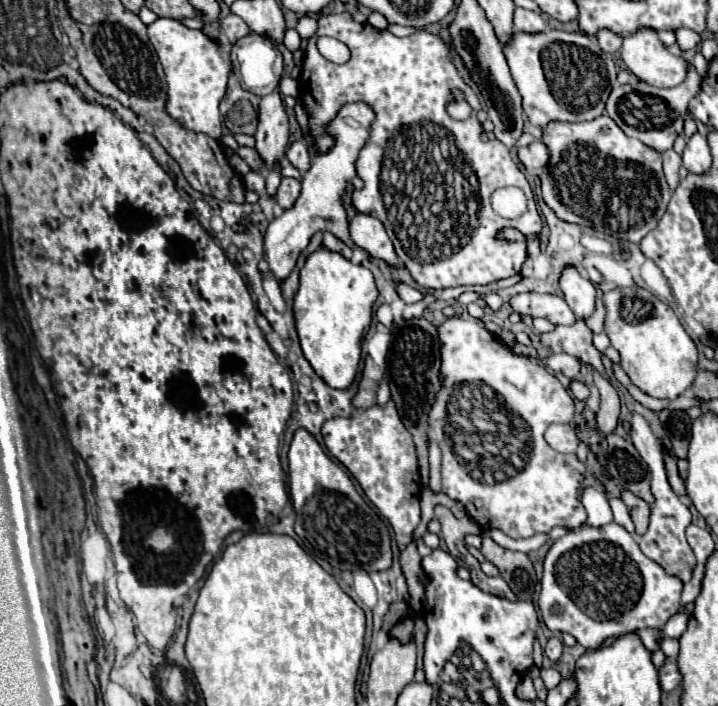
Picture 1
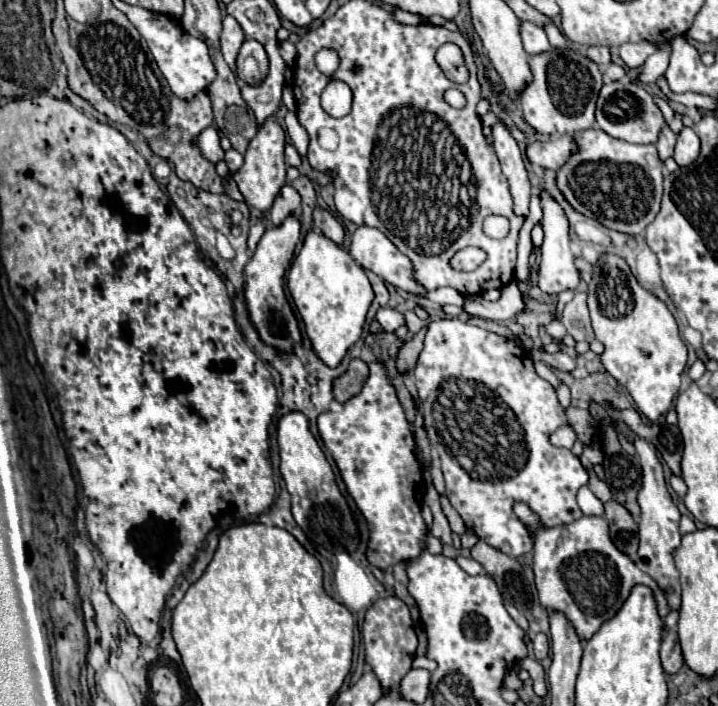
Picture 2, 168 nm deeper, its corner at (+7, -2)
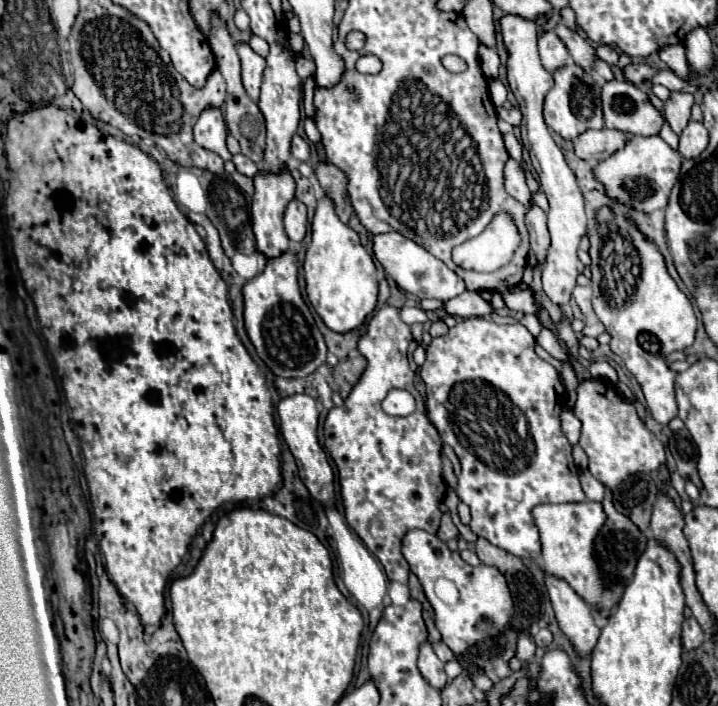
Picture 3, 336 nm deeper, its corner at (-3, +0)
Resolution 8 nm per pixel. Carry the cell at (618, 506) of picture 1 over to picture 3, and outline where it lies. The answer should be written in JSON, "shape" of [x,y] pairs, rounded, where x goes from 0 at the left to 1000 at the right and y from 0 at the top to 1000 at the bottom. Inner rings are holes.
{"shape":[[[812,537],[804,548],[804,571],[798,576],[798,585],[812,599],[806,630],[820,647],[820,667],[843,690],[857,693],[876,673],[887,670],[887,661],[898,661],[893,650],[898,639],[904,673],[921,659],[926,659],[929,650],[923,627],[898,605],[898,599],[884,582],[884,574],[865,562],[857,545],[845,545],[845,540]]]}

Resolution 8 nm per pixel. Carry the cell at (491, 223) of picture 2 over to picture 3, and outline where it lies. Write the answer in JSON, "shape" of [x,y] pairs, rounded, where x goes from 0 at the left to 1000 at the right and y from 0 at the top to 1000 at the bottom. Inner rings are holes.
{"shape":[[[742,290],[731,307],[737,333],[740,333],[740,356],[748,364],[748,378],[756,375],[759,364],[762,364],[762,353],[765,353],[765,324],[762,324],[762,307],[759,302]]]}

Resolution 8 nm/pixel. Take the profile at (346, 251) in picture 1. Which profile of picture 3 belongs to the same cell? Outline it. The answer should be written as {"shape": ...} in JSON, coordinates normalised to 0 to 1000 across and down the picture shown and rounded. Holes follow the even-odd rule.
{"shape":[[[444,228],[439,237],[439,248],[442,248],[450,271],[464,282],[472,310],[478,316],[486,316],[492,293],[483,285],[483,248],[478,245],[478,239],[472,239],[455,228]]]}

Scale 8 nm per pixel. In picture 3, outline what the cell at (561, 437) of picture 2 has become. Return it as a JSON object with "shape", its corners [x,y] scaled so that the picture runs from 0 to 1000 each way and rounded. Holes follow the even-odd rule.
{"shape":[[[787,579],[779,593],[781,593],[781,610],[784,610],[784,616],[792,622],[795,630],[804,630],[806,619],[809,619],[809,596],[798,588],[795,579]]]}

